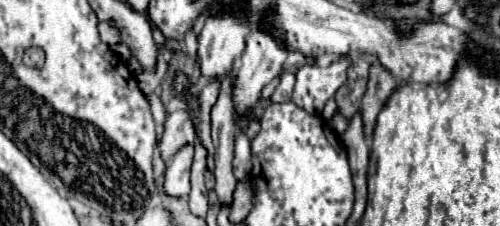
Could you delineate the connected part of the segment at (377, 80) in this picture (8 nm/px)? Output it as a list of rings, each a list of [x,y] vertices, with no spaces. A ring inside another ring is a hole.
[[[374,60],[370,66],[368,90],[362,98],[362,118],[364,118],[366,136],[372,134],[374,124],[376,124],[376,116],[382,110],[382,106],[386,104],[386,100],[394,88],[396,88],[394,76],[378,60]]]

